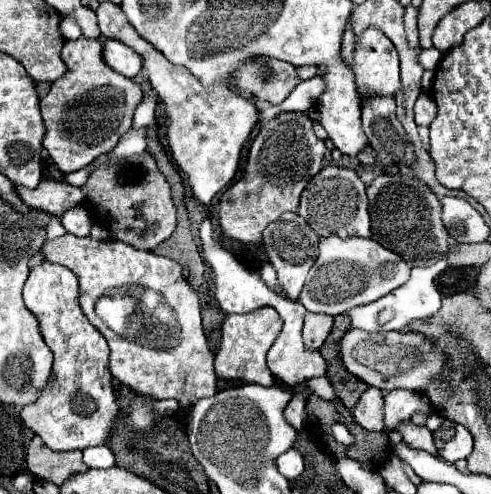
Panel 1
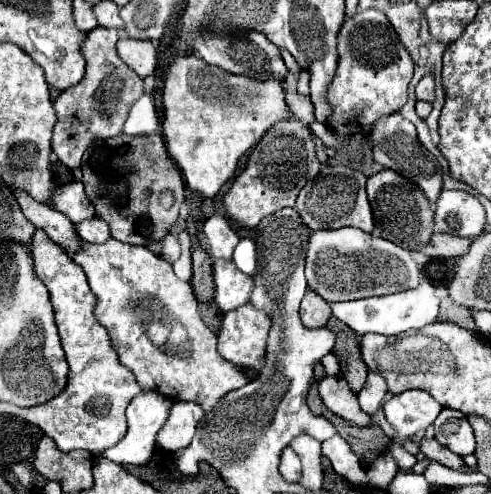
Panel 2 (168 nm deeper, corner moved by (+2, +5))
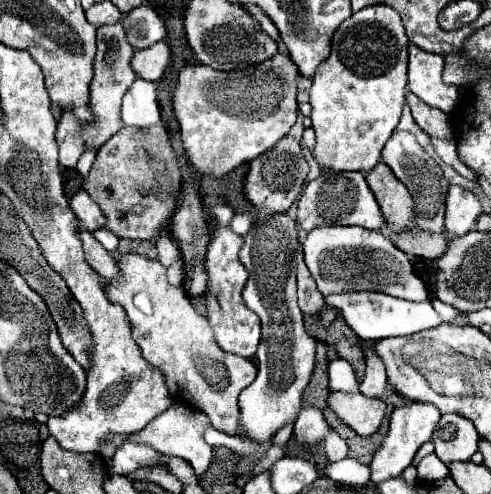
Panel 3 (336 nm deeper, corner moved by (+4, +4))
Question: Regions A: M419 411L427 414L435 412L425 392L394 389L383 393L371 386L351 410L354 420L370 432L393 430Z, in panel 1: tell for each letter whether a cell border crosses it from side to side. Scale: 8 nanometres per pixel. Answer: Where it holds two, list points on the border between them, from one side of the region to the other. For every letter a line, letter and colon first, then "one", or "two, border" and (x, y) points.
A: two, border (384, 393), (382, 395), (382, 413), (384, 425), (387, 429)

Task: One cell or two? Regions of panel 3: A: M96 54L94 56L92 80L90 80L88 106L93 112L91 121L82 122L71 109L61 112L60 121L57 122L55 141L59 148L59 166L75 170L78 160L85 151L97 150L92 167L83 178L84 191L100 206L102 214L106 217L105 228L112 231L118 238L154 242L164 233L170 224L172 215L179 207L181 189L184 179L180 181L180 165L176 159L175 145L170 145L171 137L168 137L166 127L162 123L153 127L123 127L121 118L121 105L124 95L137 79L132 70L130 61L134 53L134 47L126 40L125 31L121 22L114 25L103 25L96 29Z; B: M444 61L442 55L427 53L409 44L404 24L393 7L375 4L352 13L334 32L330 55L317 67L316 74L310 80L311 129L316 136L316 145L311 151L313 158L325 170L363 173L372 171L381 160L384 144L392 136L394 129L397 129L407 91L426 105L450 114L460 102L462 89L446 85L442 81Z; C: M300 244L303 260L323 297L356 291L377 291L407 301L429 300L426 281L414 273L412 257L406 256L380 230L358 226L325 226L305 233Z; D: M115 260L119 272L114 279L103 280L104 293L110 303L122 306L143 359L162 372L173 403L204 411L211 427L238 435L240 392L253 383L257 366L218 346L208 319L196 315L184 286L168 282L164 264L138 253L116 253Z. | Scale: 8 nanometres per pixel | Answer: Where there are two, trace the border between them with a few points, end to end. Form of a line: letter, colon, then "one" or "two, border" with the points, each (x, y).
A: two, border (122, 128), (112, 134), (97, 150)
B: two, border (409, 44), (406, 81), (406, 88), (408, 90)
C: one
D: one

